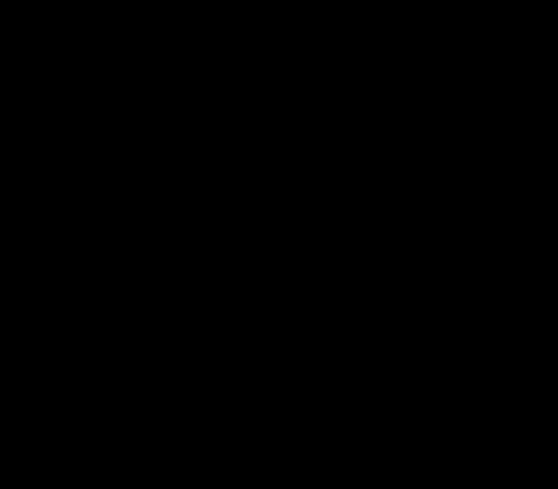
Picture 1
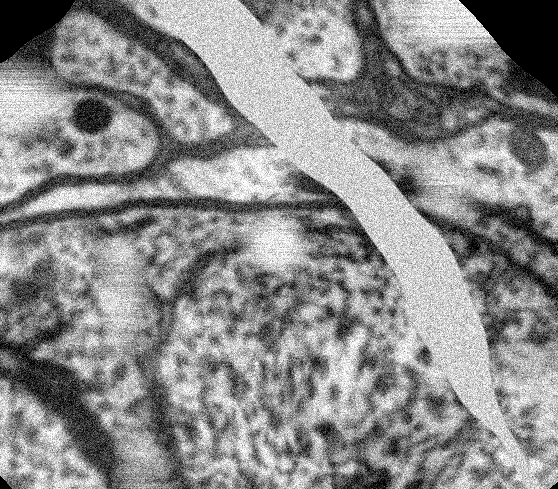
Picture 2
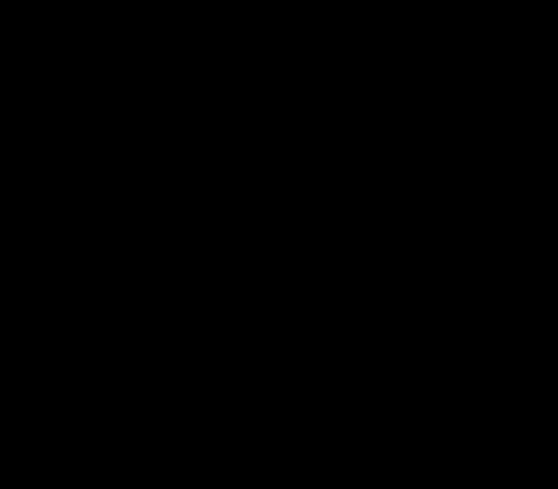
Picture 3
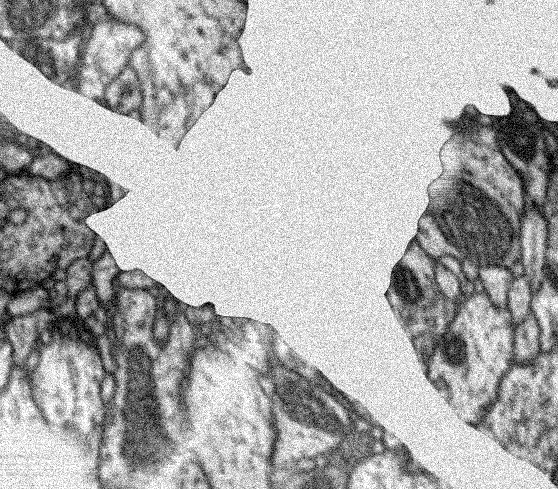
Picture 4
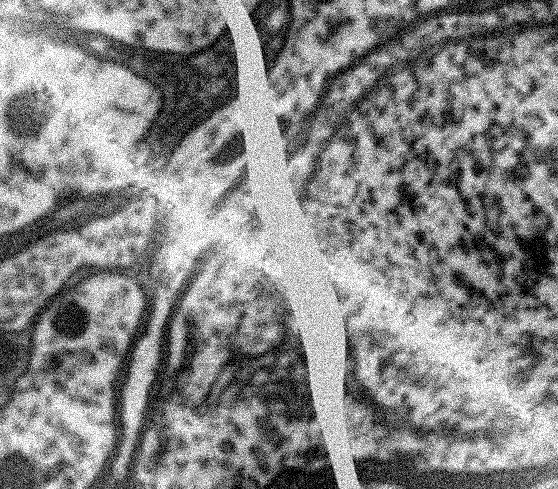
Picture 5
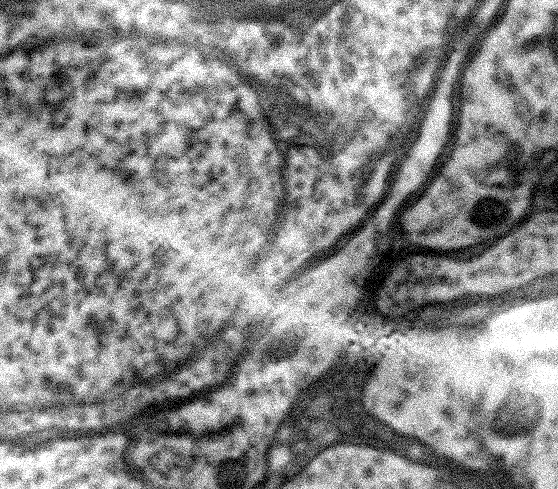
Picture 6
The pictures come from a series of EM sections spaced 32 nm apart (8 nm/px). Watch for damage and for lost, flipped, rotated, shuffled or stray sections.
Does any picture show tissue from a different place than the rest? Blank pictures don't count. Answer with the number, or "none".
4

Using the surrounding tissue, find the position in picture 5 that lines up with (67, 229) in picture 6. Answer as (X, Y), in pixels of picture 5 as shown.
(505, 213)

